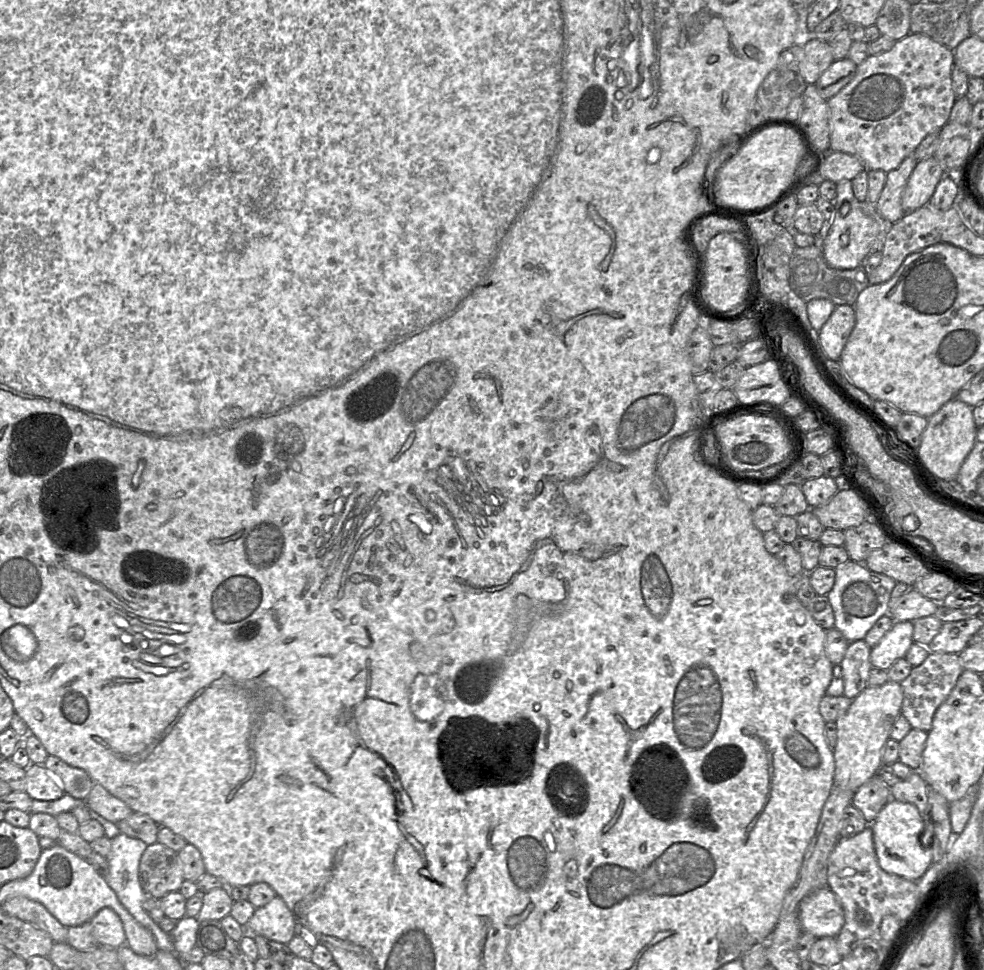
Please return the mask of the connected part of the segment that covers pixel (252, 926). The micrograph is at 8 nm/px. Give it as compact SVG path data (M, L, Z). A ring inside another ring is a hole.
M276 896L263 907L257 907L244 926L246 933L264 936L270 940L288 944L295 936L296 921L286 902Z

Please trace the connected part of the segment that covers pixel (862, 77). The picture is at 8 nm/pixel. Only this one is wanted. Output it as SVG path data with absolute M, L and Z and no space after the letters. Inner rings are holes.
M909 33L897 40L886 52L869 55L857 66L853 79L834 96L827 99L830 121L830 149L858 157L866 170L888 173L912 155L920 142L930 133L940 131L949 121L956 101L952 89L954 51L920 33Z

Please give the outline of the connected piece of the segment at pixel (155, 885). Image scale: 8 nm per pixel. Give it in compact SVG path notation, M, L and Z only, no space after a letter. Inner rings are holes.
M159 842L148 845L140 859L139 879L143 890L150 892L156 899L162 899L172 891L179 891L185 878L178 853Z

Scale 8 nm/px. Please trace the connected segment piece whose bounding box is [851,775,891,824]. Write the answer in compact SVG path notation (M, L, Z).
M874 775L854 792L851 804L859 810L867 824L871 824L890 799L890 787Z

